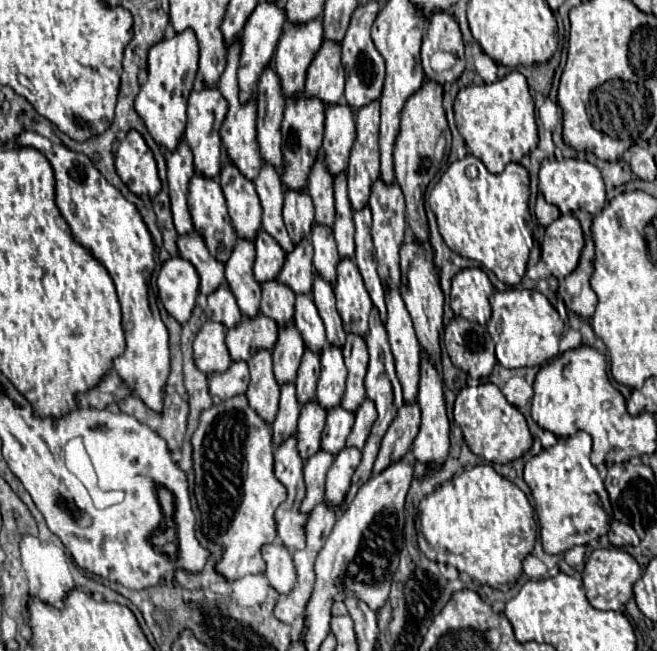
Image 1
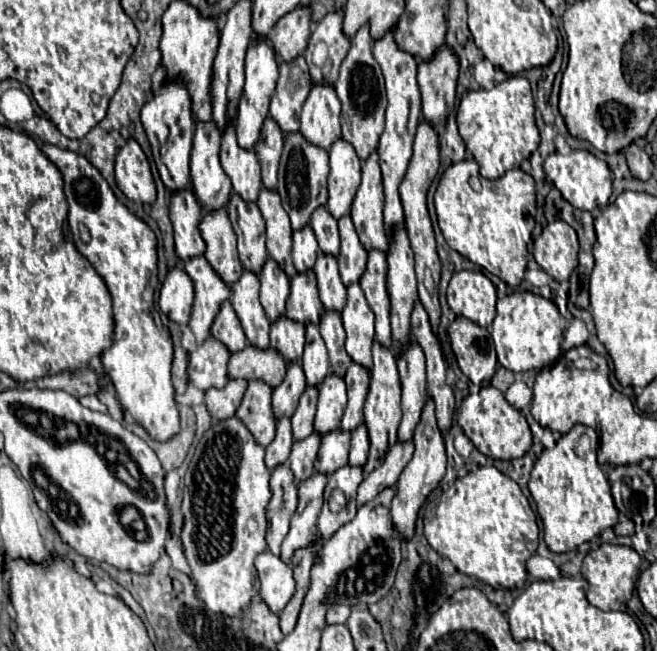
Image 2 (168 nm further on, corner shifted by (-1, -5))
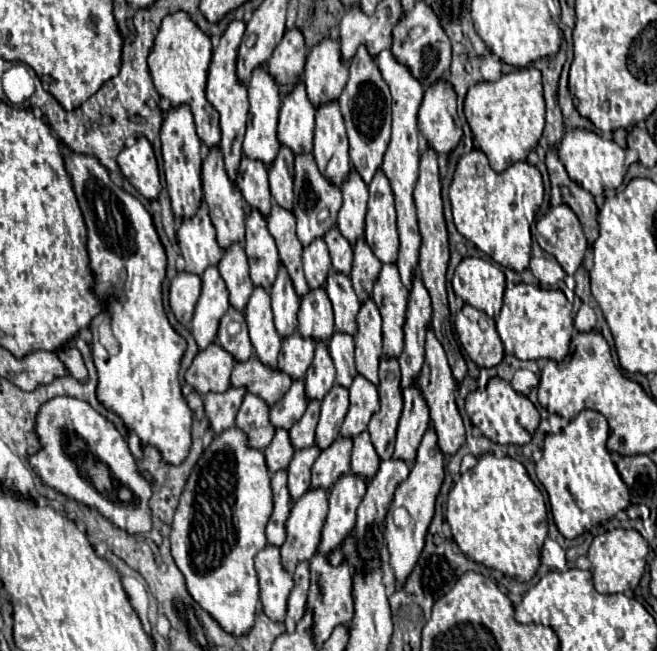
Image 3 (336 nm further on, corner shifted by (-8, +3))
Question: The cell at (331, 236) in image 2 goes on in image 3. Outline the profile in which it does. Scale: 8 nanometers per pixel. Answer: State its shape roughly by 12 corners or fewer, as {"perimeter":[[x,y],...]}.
{"perimeter":[[336,226],[324,234],[332,268],[352,270],[352,246]]}

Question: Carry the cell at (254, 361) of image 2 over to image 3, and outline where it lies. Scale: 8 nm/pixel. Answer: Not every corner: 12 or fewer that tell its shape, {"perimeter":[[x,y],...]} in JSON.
{"perimeter":[[256,356],[236,362],[232,386],[246,386],[272,406],[292,384]]}

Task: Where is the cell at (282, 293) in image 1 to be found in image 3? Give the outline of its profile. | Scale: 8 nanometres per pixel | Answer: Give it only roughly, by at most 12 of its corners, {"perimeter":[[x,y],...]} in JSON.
{"perimeter":[[282,338],[278,368],[292,380],[304,378],[314,340]]}

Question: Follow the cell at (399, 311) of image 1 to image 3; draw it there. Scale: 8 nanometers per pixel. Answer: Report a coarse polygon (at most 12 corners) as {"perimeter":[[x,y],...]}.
{"perimeter":[[414,382],[404,388],[394,458],[414,462],[430,410]]}

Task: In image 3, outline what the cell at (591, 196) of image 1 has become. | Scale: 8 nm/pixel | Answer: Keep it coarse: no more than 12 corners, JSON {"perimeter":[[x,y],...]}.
{"perimeter":[[570,130],[558,158],[570,180],[600,196],[626,174],[624,150]]}

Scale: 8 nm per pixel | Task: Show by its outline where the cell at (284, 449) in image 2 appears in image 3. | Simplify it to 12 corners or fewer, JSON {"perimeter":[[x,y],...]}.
{"perimeter":[[276,430],[264,450],[268,470],[288,468],[294,454],[288,430]]}

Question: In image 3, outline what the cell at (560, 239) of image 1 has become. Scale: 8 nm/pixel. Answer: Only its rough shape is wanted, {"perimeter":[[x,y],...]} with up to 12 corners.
{"perimeter":[[568,206],[536,222],[538,244],[572,276],[586,238]]}

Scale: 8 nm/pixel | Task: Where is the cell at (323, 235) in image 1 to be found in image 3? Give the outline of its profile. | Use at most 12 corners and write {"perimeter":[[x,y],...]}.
{"perimeter":[[330,270],[326,294],[336,330],[356,332],[360,300],[348,276]]}

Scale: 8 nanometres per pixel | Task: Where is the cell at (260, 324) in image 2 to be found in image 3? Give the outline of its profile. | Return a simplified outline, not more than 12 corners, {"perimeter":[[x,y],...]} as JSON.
{"perimeter":[[254,286],[244,310],[260,362],[276,366],[282,340],[270,294]]}

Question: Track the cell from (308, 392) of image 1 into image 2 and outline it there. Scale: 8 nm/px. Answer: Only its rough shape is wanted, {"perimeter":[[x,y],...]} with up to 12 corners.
{"perimeter":[[307,388],[291,416],[293,440],[313,434],[317,388]]}

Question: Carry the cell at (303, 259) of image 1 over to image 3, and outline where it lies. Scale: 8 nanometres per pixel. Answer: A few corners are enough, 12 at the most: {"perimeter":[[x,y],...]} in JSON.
{"perimeter":[[324,288],[300,298],[298,334],[328,340],[332,304]]}

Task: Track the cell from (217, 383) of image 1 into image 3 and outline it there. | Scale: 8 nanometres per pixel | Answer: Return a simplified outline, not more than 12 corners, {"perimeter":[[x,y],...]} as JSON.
{"perimeter":[[244,386],[208,392],[208,420],[216,434],[234,424]]}

